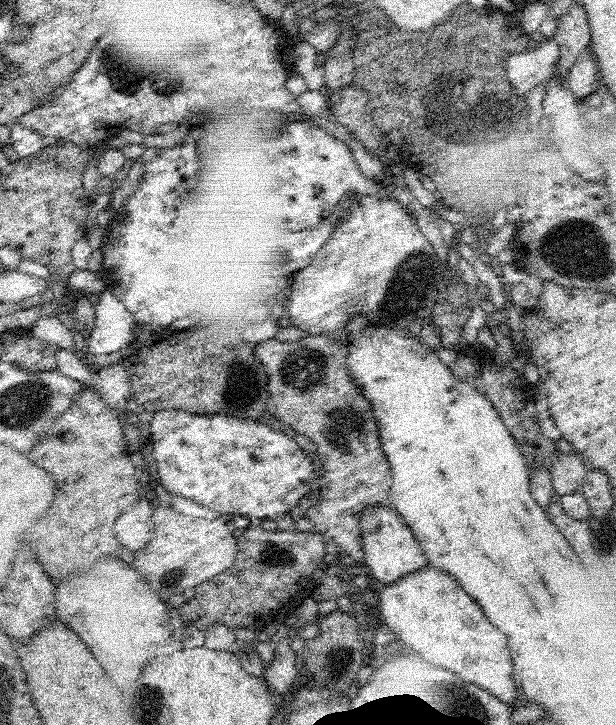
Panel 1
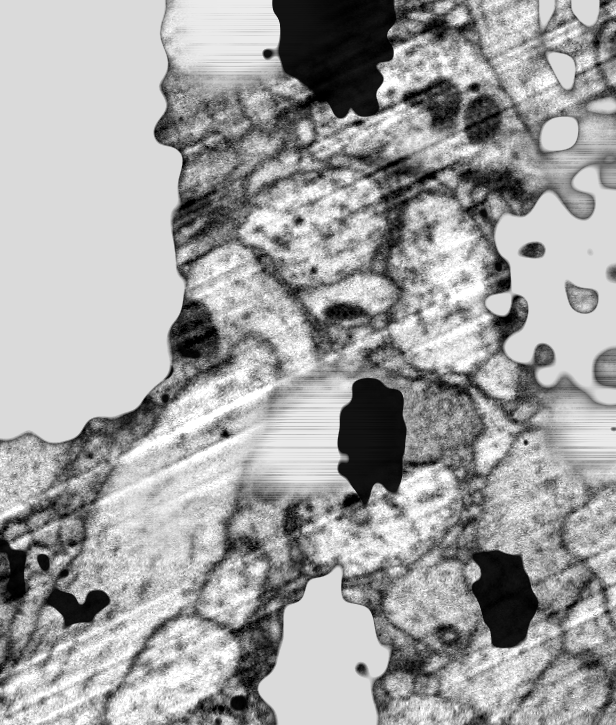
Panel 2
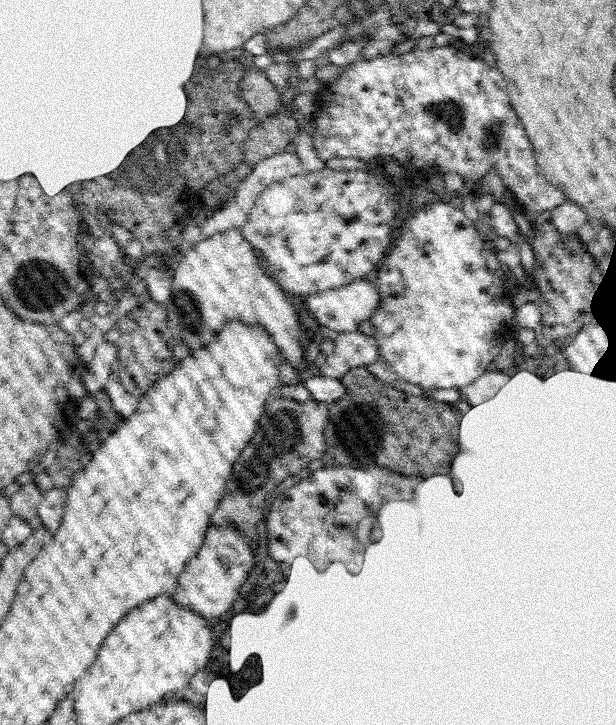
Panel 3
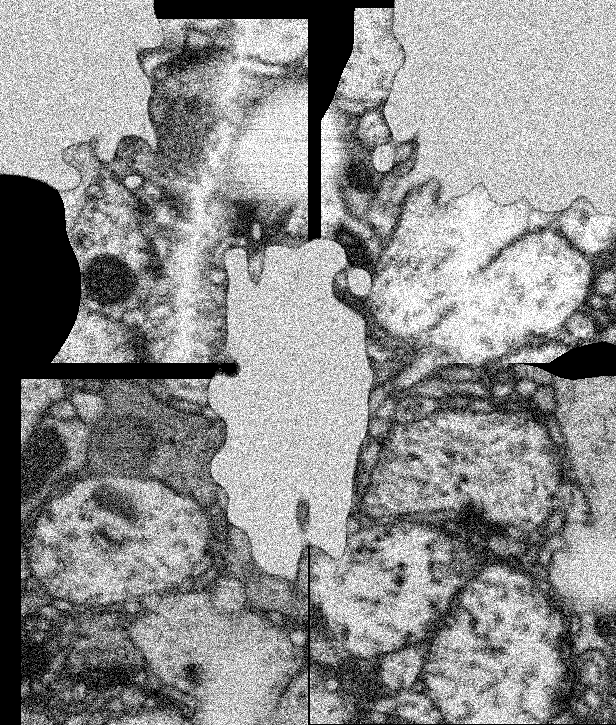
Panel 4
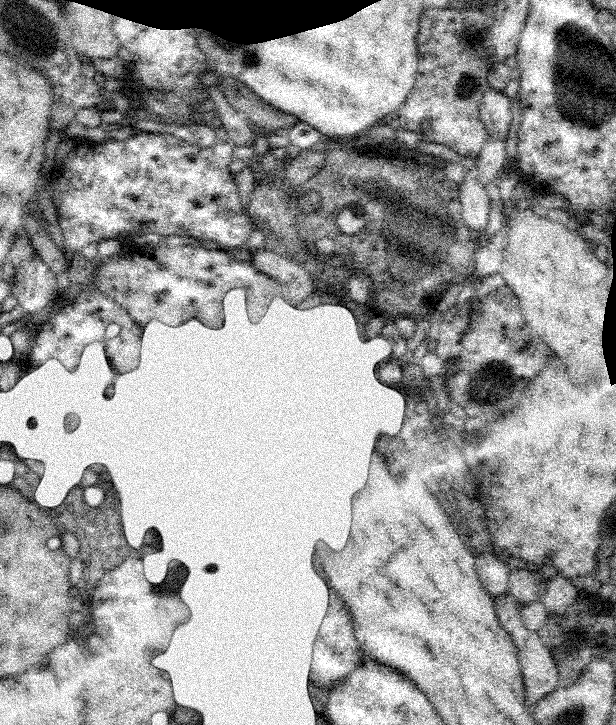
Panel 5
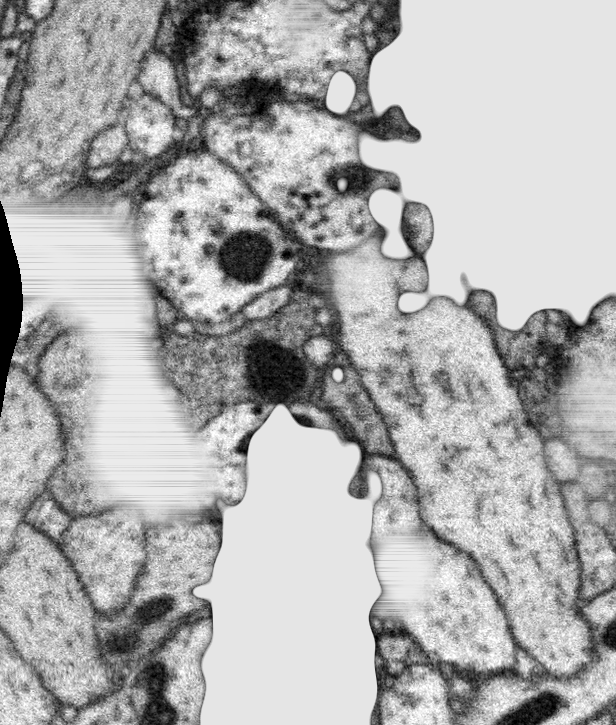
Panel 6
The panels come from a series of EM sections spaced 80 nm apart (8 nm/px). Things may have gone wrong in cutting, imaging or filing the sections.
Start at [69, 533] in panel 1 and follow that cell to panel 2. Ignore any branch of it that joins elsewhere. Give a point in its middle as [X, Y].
[526, 497]

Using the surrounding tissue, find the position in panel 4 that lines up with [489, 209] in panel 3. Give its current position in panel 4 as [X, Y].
[549, 569]

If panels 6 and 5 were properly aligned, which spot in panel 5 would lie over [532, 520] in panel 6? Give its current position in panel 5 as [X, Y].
[466, 628]

